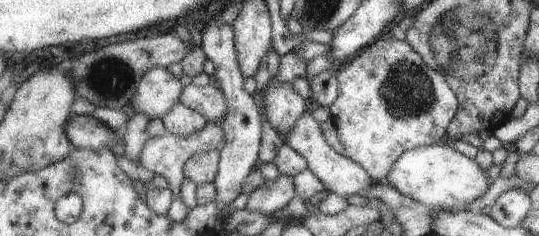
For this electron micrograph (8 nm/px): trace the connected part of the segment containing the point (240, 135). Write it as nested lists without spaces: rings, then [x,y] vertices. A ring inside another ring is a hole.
[[[213,19],[209,25],[215,25],[215,29],[205,29],[203,35],[203,48],[208,59],[215,65],[213,81],[221,87],[228,101],[228,115],[221,122],[226,131],[227,146],[221,152],[221,161],[214,184],[218,189],[216,197],[217,205],[226,212],[229,219],[233,210],[230,205],[243,193],[243,182],[254,170],[254,165],[259,160],[259,147],[261,147],[261,121],[263,116],[260,107],[257,107],[253,95],[245,89],[246,77],[240,68],[238,51],[236,48],[236,33],[233,23],[228,27],[227,23],[221,23],[219,19]]]

